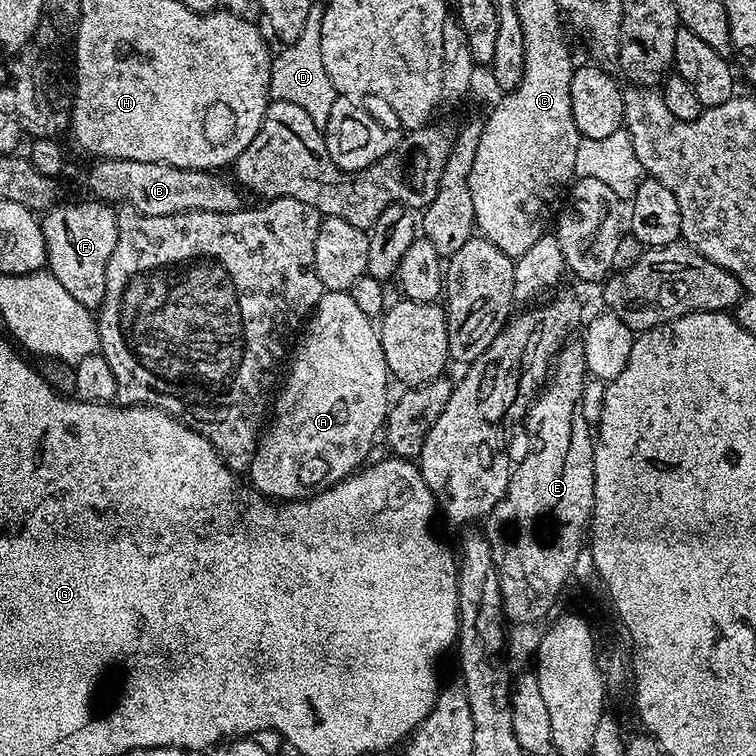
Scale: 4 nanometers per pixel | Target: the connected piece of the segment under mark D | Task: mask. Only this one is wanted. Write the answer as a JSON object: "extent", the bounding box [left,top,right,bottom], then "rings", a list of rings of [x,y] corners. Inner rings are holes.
{"extent":[269,6,338,129],"rings":[[[317,6],[310,10],[310,18],[306,18],[306,30],[298,39],[287,46],[281,47],[272,61],[270,70],[269,97],[282,102],[294,102],[294,106],[302,106],[306,114],[310,114],[314,126],[324,129],[326,118],[330,118],[330,109],[338,95],[336,87],[330,82],[330,74],[326,74],[326,65],[322,62],[322,18],[323,7]]]}

